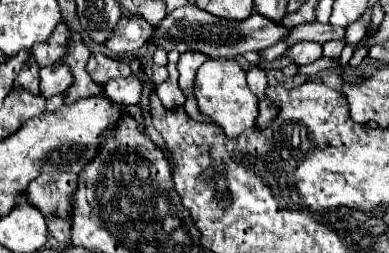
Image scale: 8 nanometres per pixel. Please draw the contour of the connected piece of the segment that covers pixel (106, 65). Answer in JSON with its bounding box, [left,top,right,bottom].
[86,52,132,84]

